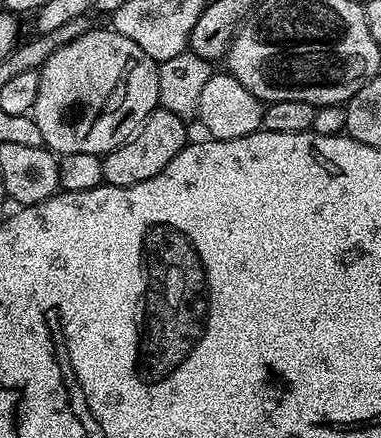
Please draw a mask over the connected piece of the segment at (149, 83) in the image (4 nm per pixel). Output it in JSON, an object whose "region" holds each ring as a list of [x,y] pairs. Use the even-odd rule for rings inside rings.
{"region":[[[92,29],[86,31],[84,35],[77,37],[77,41],[71,41],[69,45],[63,45],[61,49],[57,49],[57,53],[53,53],[45,60],[39,71],[41,89],[37,89],[37,101],[35,102],[33,118],[37,121],[37,129],[41,129],[44,144],[60,156],[69,153],[93,153],[100,157],[108,155],[110,151],[117,149],[121,144],[132,138],[142,128],[143,122],[159,107],[159,68],[155,60],[145,53],[145,49],[133,45],[133,41],[129,41],[129,37],[121,37],[121,33],[117,33],[114,29],[106,30]]]}

